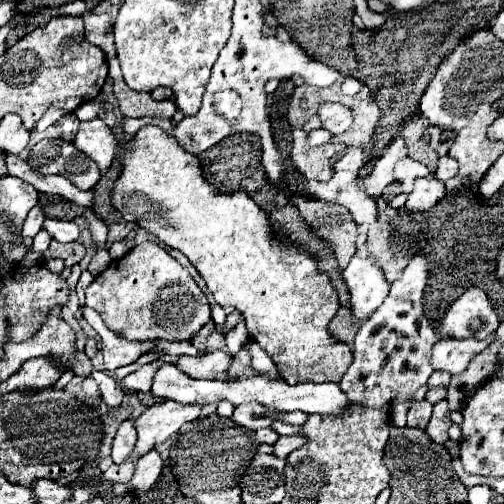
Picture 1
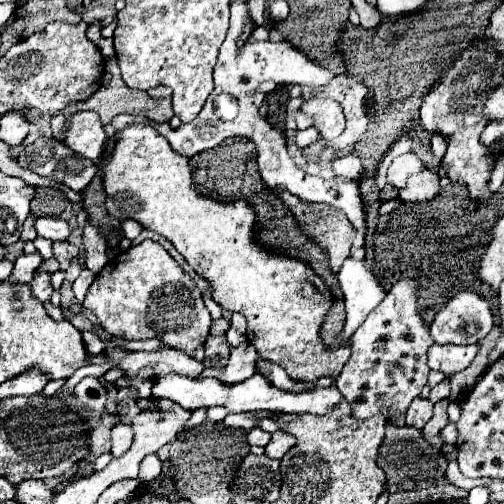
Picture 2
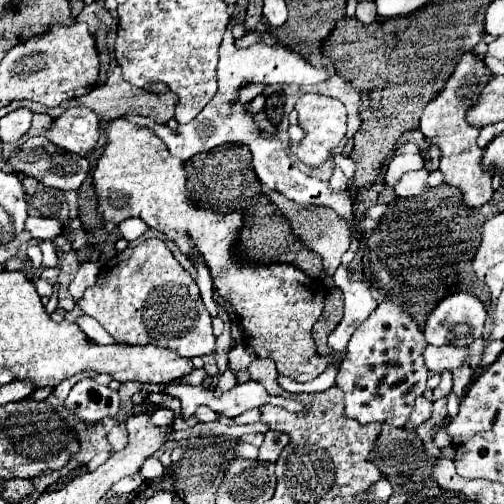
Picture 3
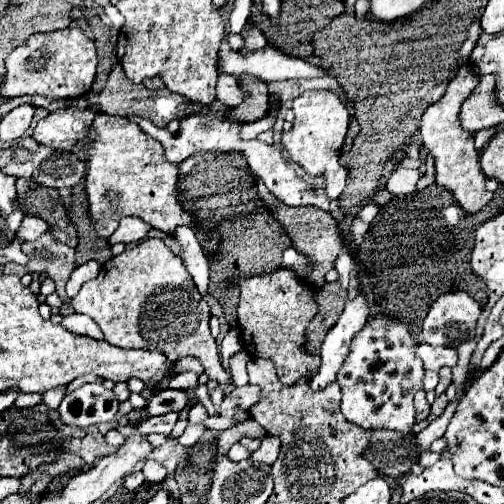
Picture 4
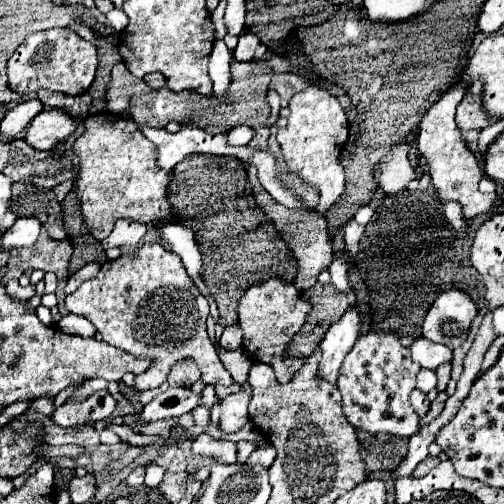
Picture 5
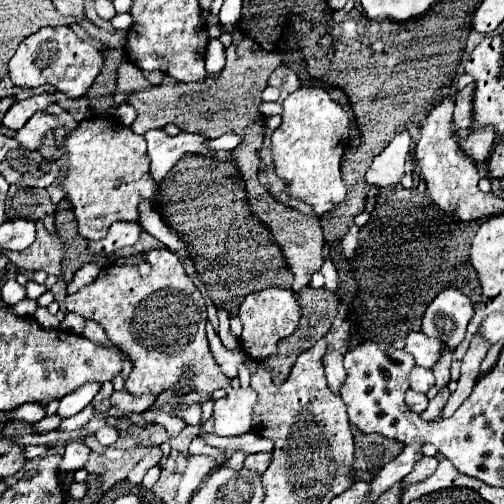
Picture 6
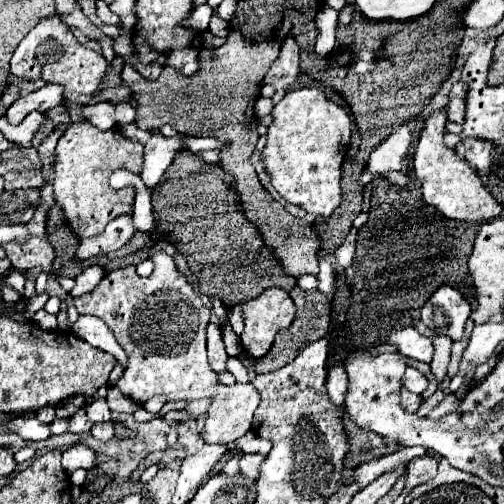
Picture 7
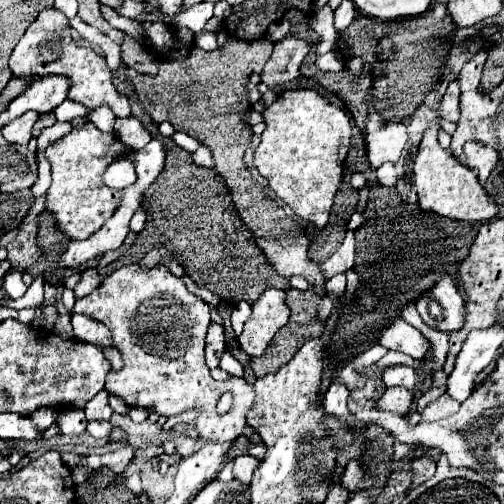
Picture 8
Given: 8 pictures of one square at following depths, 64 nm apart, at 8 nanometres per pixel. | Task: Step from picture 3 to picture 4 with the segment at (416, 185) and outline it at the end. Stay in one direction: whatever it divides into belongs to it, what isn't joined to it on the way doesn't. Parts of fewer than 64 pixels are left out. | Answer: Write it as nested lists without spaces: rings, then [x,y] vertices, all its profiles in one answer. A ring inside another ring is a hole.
[[[398,162],[386,180],[386,190],[394,196],[408,196],[416,190],[418,178],[420,178],[418,170],[410,170]]]

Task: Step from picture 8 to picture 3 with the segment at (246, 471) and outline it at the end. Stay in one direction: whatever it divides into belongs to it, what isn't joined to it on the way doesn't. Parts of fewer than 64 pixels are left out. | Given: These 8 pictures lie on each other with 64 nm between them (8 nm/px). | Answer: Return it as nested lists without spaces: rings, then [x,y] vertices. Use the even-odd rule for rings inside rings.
[[[266,432],[264,444],[260,446],[260,452],[258,452],[258,460],[276,462],[286,444],[288,444],[288,436],[284,436],[280,432]]]

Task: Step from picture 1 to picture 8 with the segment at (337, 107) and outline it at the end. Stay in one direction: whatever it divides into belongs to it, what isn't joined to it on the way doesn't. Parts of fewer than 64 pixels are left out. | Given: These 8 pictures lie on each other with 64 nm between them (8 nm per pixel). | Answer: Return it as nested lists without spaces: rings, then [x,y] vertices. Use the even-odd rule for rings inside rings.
[[[284,90],[266,106],[264,132],[254,150],[254,166],[268,180],[274,194],[302,220],[324,228],[342,184],[344,160],[350,150],[352,124],[346,112],[330,104],[316,90]]]

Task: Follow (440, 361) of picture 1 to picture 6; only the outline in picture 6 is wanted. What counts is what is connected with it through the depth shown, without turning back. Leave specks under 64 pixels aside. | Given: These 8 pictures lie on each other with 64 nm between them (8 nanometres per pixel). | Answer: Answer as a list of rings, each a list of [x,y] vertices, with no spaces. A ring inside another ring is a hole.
[[[408,332],[404,340],[406,340],[404,352],[412,354],[418,366],[432,368],[432,364],[438,360],[440,350],[442,350],[440,340],[428,338],[428,336],[424,336],[422,332]]]

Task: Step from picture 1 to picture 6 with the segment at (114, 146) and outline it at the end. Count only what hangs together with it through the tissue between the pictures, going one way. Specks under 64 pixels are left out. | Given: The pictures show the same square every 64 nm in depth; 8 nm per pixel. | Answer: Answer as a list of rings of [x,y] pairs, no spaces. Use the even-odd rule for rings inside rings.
[[[36,112],[20,130],[16,130],[12,134],[12,138],[16,138],[24,148],[36,150],[44,138],[44,134],[48,130],[52,130],[54,126],[56,126],[56,120],[48,112]]]

